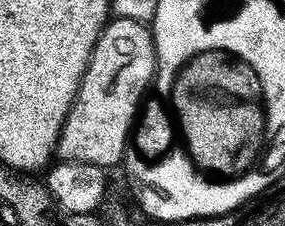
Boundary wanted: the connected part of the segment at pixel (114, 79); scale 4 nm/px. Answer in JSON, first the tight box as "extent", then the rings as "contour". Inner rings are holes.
{"extent":[59,18,156,169],"contour":[[[113,18],[100,34],[100,40],[94,45],[76,100],[72,103],[64,128],[60,131],[59,158],[70,162],[86,162],[105,169],[111,169],[115,163],[119,164],[126,155],[124,146],[128,143],[128,135],[130,139],[134,124],[137,122],[136,110],[140,107],[140,98],[150,91],[155,77],[156,42],[152,39],[151,26],[138,20]]]}

